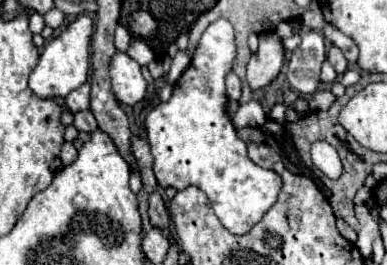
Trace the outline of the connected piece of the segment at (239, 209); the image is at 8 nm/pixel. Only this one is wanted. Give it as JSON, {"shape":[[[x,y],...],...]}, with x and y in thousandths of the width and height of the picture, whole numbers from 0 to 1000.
{"shape":[[[561,72],[545,87],[504,200],[478,260],[478,291],[468,283],[463,306],[452,313],[447,358],[437,381],[411,381],[385,404],[380,442],[375,442],[375,479],[380,479],[380,532],[390,547],[395,577],[395,645],[406,668],[406,691],[432,713],[452,706],[457,721],[478,706],[514,706],[535,743],[545,751],[550,796],[566,819],[566,834],[607,887],[633,887],[659,842],[674,834],[674,819],[700,789],[700,774],[716,758],[716,736],[726,721],[726,668],[711,645],[680,638],[659,623],[643,585],[638,585],[638,540],[612,509],[612,487],[587,426],[587,328],[581,328],[581,291],[597,268],[602,238],[612,215],[612,177],[607,177],[607,125],[602,102],[587,72]]]}

